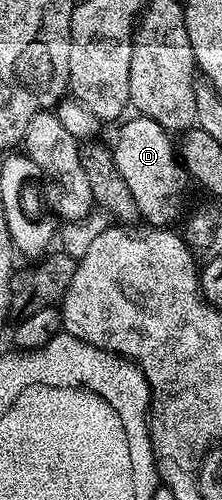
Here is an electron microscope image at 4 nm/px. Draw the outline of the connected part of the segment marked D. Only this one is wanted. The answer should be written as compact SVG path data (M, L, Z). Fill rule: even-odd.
M135 114L133 118L127 118L121 124L123 127L119 129L114 143L112 142L116 169L119 170L120 176L124 177L124 181L128 183L128 189L132 189L132 197L136 197L139 216L151 227L169 228L174 225L178 214L182 211L182 198L186 195L186 183L188 184L186 169L180 162L175 140L170 140L173 139L171 132L156 125L156 121L152 121L152 117Z

